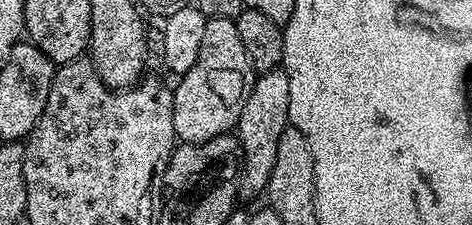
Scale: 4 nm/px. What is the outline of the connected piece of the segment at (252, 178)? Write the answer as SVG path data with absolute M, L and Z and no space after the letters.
M285 69L268 70L259 73L254 80L254 87L244 104L244 112L240 112L240 120L236 127L236 137L242 148L242 168L240 171L240 190L243 195L261 195L272 176L272 164L276 164L276 144L280 144L280 132L288 125L288 76Z

